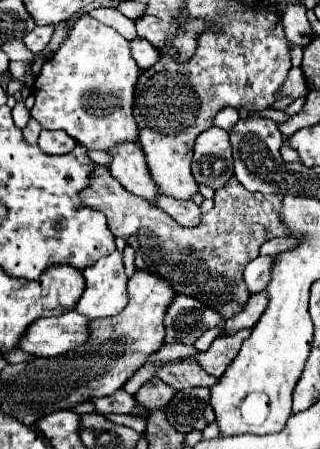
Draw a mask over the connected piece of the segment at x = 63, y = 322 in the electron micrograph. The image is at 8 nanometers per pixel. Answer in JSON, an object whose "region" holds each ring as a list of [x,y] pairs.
{"region":[[[76,309],[60,315],[38,319],[22,337],[22,347],[26,353],[38,357],[58,357],[86,343],[90,337],[90,319]]]}

